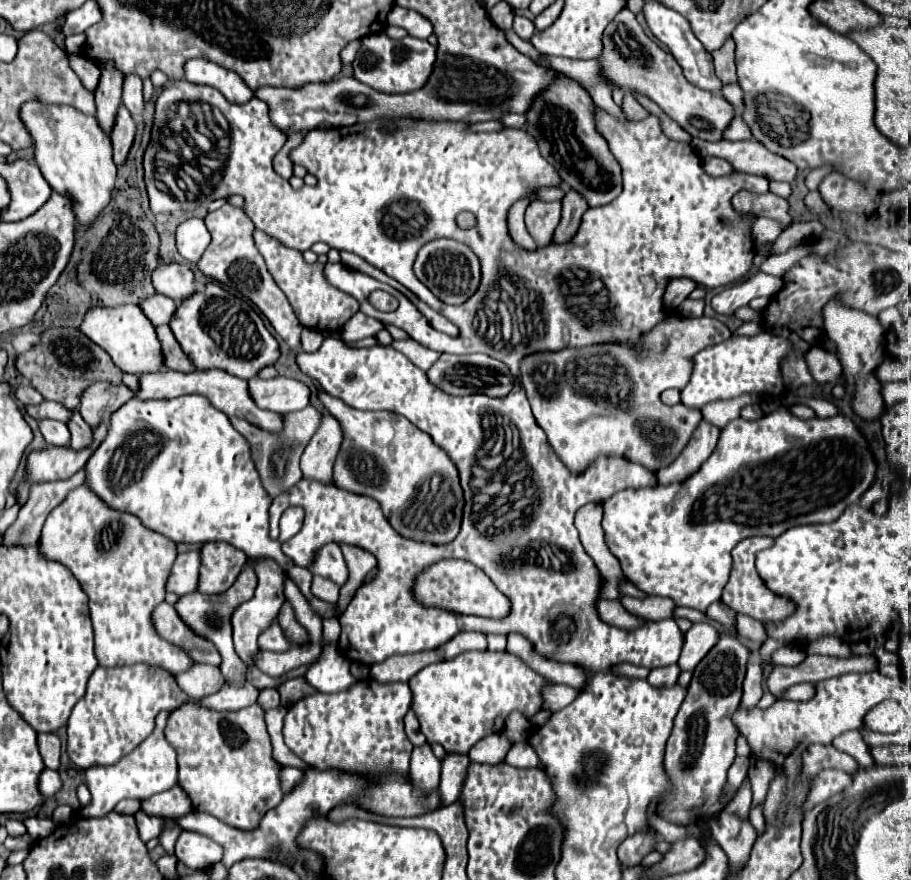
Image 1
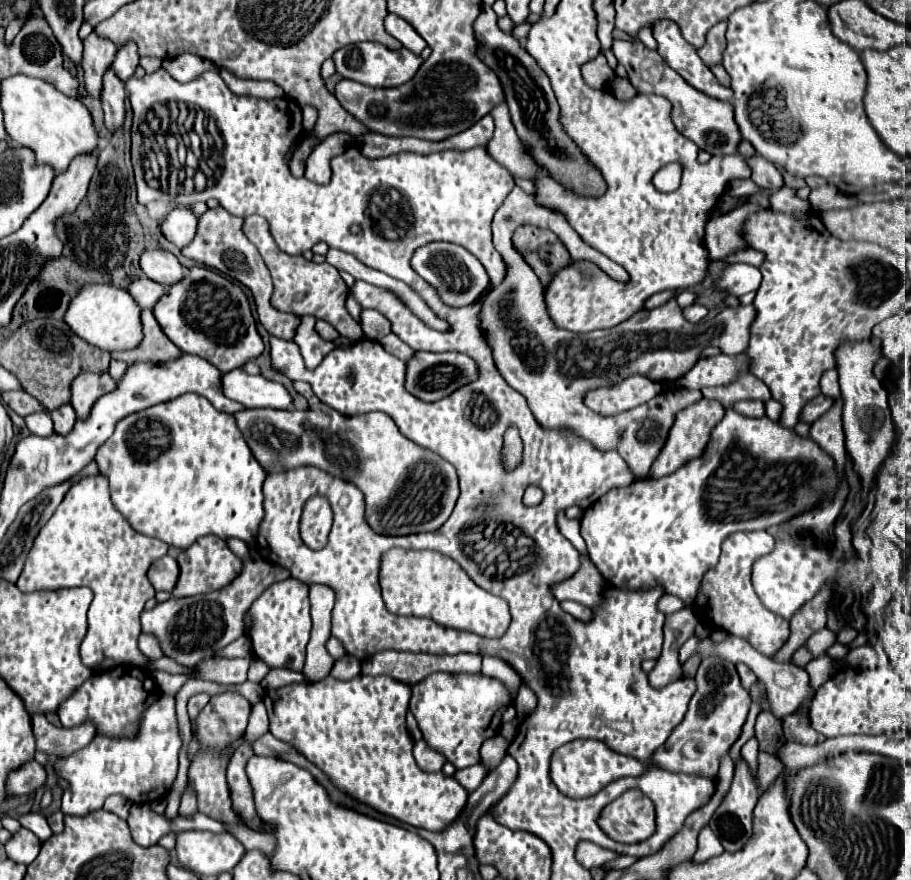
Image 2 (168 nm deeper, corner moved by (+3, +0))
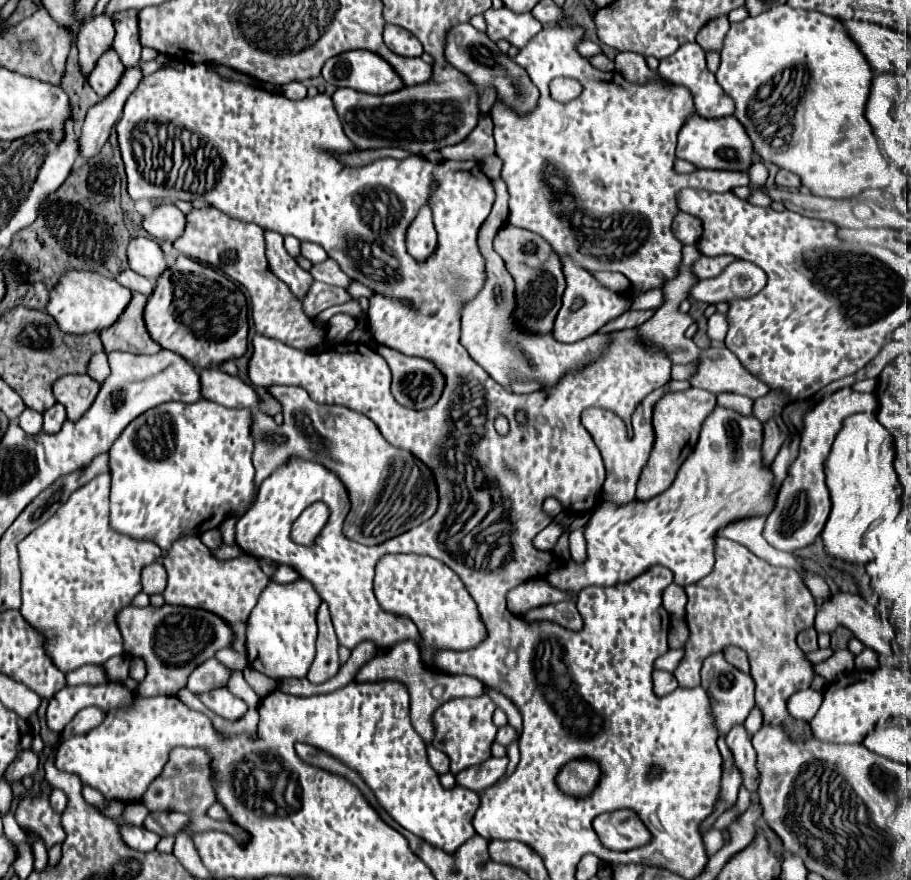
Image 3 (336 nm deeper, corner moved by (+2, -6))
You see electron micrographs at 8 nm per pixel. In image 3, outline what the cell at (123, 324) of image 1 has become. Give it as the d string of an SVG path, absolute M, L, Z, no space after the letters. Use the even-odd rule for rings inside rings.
M71 270L61 278L61 282L53 288L51 300L47 304L47 312L57 320L59 328L67 334L89 334L89 332L101 332L109 328L121 312L125 312L127 304L131 300L131 292L117 284L117 280L111 280L107 276L101 276L97 272L75 272Z

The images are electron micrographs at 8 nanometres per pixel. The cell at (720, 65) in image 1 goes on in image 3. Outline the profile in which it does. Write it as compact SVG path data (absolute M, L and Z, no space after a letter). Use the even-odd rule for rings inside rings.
M727 16L715 18L701 28L701 32L697 34L697 44L705 52L721 52L721 44L723 44L723 38L725 38L727 30L729 30Z

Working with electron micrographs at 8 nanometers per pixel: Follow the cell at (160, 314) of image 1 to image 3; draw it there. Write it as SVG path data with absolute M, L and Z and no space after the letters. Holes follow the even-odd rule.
M133 270L121 272L121 274L117 276L117 282L119 282L121 286L129 288L131 292L141 292L141 294L145 294L145 296L151 296L151 294L153 294L153 286L155 286L155 282L143 278L143 276L139 276L139 274L135 274Z

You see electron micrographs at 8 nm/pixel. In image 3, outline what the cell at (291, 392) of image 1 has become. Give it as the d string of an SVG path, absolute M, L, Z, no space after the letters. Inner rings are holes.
M221 368L201 370L201 392L207 400L227 408L259 408L261 396L257 390L237 376Z

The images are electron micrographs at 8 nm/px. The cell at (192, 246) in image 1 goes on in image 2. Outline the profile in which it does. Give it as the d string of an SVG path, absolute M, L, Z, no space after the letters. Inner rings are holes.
M174 208L164 220L162 220L162 234L176 244L178 248L192 242L196 234L198 218L192 214L190 208Z

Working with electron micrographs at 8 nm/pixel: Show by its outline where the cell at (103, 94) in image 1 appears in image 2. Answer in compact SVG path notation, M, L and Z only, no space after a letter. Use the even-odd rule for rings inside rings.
M92 32L88 38L82 40L84 44L84 56L82 56L82 70L84 70L84 88L90 96L100 98L100 82L104 76L104 70L112 64L112 58L116 56L118 46Z

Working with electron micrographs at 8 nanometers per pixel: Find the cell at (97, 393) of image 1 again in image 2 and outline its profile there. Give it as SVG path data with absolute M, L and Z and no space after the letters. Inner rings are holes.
M84 372L78 374L72 380L72 396L70 396L70 404L76 410L76 416L82 420L88 416L88 410L92 410L96 398L100 398L100 394L106 394L108 390L114 390L116 382L108 376L108 374L92 374L92 372Z

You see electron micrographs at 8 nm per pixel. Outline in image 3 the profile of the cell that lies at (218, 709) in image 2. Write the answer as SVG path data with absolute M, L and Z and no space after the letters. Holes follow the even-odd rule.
M227 688L205 692L199 698L209 710L213 710L217 716L221 716L225 720L239 720L247 712L247 704L243 700L239 700L237 696L233 696Z

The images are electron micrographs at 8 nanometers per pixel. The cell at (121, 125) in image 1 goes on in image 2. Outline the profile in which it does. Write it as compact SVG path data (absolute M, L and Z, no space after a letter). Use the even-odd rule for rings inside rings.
M112 66L106 70L104 74L104 82L102 82L102 92L100 92L100 100L104 106L104 116L106 116L106 128L114 130L120 128L124 122L124 98L126 98L126 90L124 84L120 82L120 78L114 74Z

